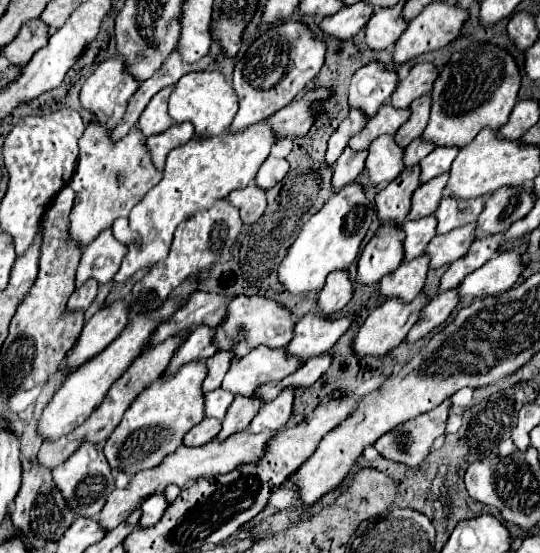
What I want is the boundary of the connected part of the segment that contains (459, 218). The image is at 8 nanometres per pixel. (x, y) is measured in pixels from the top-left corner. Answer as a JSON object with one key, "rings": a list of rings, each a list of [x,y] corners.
{"rings":[[[444,196],[436,210],[438,234],[446,234],[458,226],[474,222],[480,216],[480,210],[484,210],[482,198],[470,198],[464,202],[456,202],[456,198]]]}

